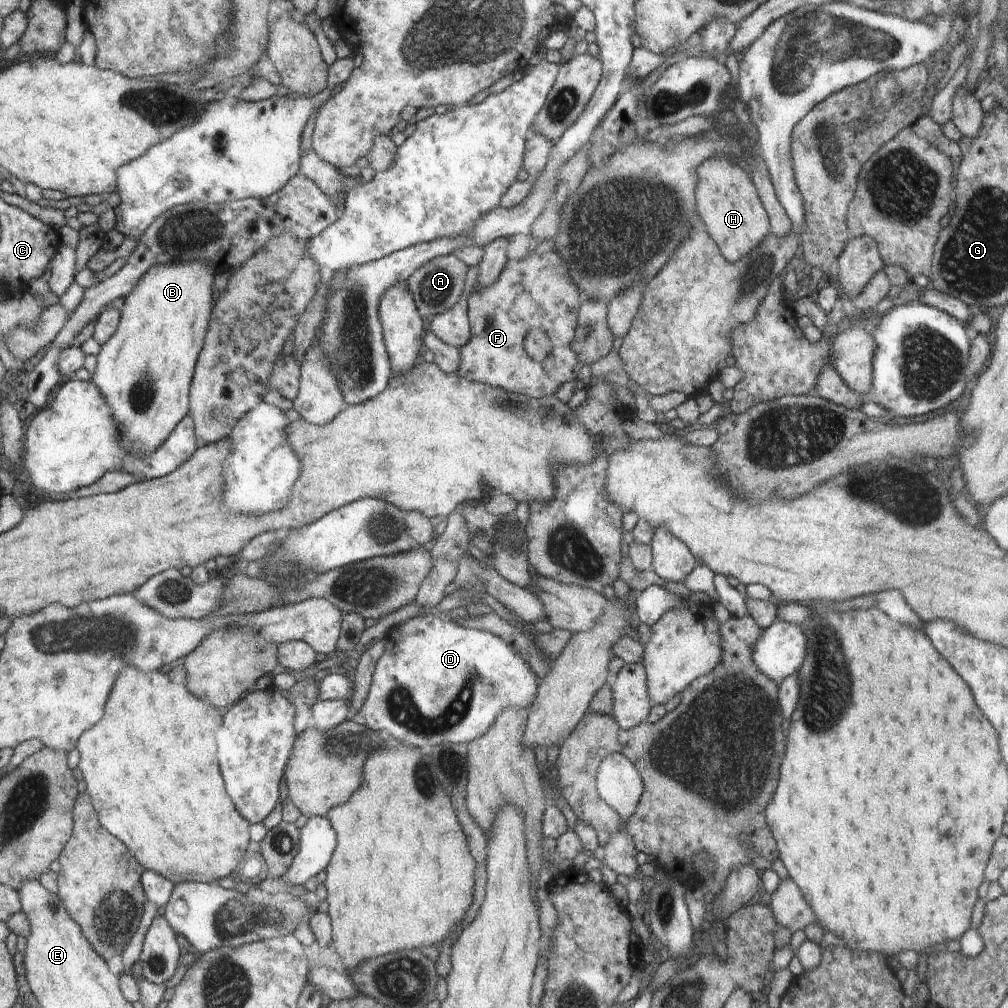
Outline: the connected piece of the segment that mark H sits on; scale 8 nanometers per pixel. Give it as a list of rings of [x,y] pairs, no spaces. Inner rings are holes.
[[[714,155],[698,168],[695,200],[698,200],[699,220],[728,261],[738,262],[763,244],[769,235],[769,216],[764,212],[763,201],[756,194],[754,185],[744,168],[738,166],[736,160],[730,160],[728,155]]]

